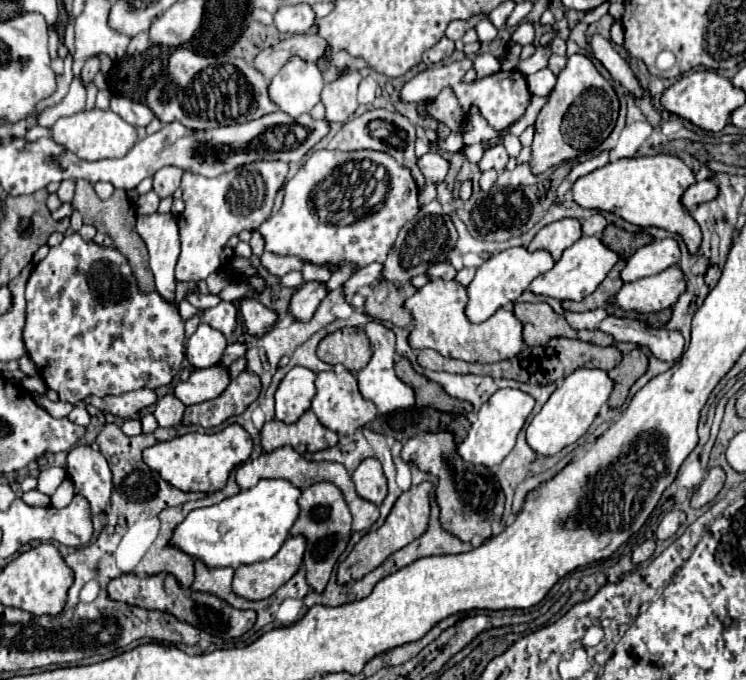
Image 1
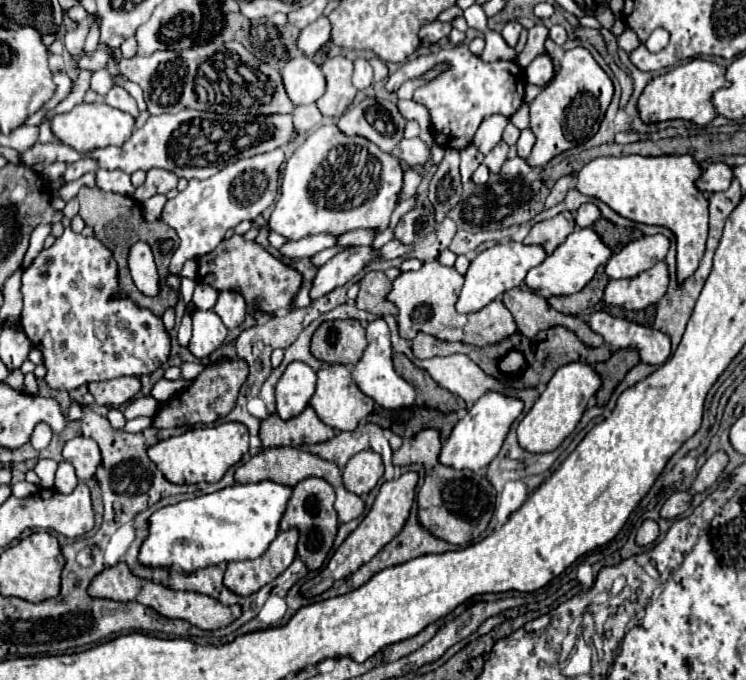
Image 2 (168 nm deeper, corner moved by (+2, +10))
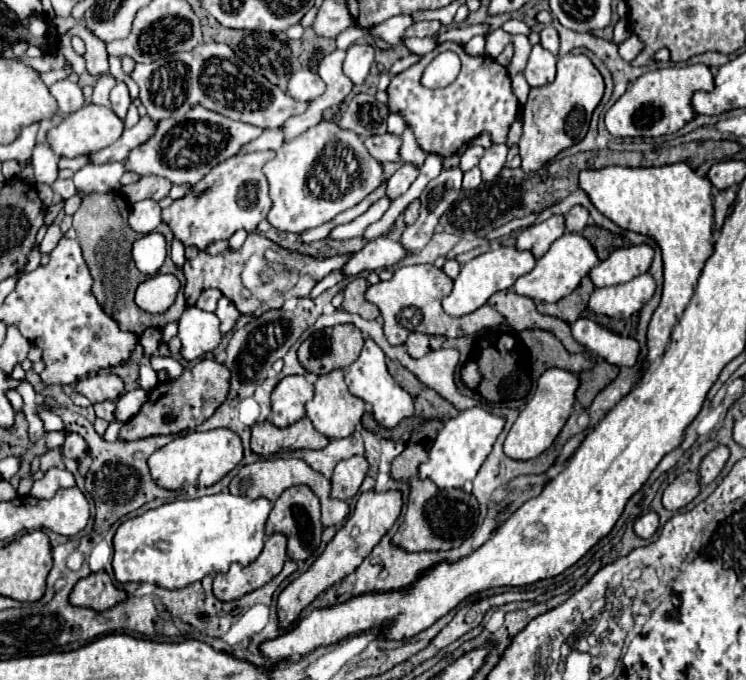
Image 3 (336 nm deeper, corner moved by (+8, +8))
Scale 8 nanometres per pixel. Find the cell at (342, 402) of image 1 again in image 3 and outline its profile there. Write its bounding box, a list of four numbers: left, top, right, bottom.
[306,370,364,440]

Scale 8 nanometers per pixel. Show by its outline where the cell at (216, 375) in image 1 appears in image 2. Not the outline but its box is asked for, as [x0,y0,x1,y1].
[152,378,194,402]

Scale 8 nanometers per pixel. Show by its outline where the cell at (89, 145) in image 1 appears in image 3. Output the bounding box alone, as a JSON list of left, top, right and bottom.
[48,104,124,158]

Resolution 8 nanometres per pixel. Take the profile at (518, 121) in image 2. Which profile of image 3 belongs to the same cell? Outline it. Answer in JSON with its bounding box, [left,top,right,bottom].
[512,74,530,104]

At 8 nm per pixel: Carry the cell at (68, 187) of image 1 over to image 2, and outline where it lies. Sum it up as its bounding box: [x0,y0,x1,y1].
[64,160,98,182]

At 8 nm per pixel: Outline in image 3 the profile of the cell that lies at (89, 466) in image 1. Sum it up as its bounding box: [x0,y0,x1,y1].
[62,432,86,460]

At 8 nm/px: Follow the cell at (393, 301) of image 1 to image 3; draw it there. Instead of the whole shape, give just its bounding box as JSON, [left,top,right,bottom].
[342,276,380,320]

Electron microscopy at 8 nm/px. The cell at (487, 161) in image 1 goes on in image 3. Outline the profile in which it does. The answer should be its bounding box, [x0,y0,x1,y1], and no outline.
[478,144,508,182]

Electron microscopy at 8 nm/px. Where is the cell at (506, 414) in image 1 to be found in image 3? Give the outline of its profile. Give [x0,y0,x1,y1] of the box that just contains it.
[418,408,504,492]

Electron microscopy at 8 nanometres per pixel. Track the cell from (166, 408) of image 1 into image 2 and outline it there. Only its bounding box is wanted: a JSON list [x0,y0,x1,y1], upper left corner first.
[124,416,156,432]

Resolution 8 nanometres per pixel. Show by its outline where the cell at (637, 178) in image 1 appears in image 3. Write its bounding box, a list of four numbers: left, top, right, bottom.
[580,162,714,368]

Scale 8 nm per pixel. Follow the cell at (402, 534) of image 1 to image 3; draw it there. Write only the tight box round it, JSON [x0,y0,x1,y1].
[276,490,402,630]

